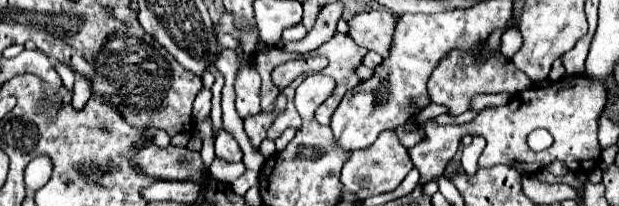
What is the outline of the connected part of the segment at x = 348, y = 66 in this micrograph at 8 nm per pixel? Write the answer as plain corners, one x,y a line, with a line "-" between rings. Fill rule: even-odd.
335,33
325,45
315,49
311,55
325,55
329,59
329,67
323,71
337,81
333,95
315,111
315,119
321,125
329,125
329,117
341,103
343,95
361,83
357,75
357,67
361,65
361,57
365,57
365,49
359,47
349,35

